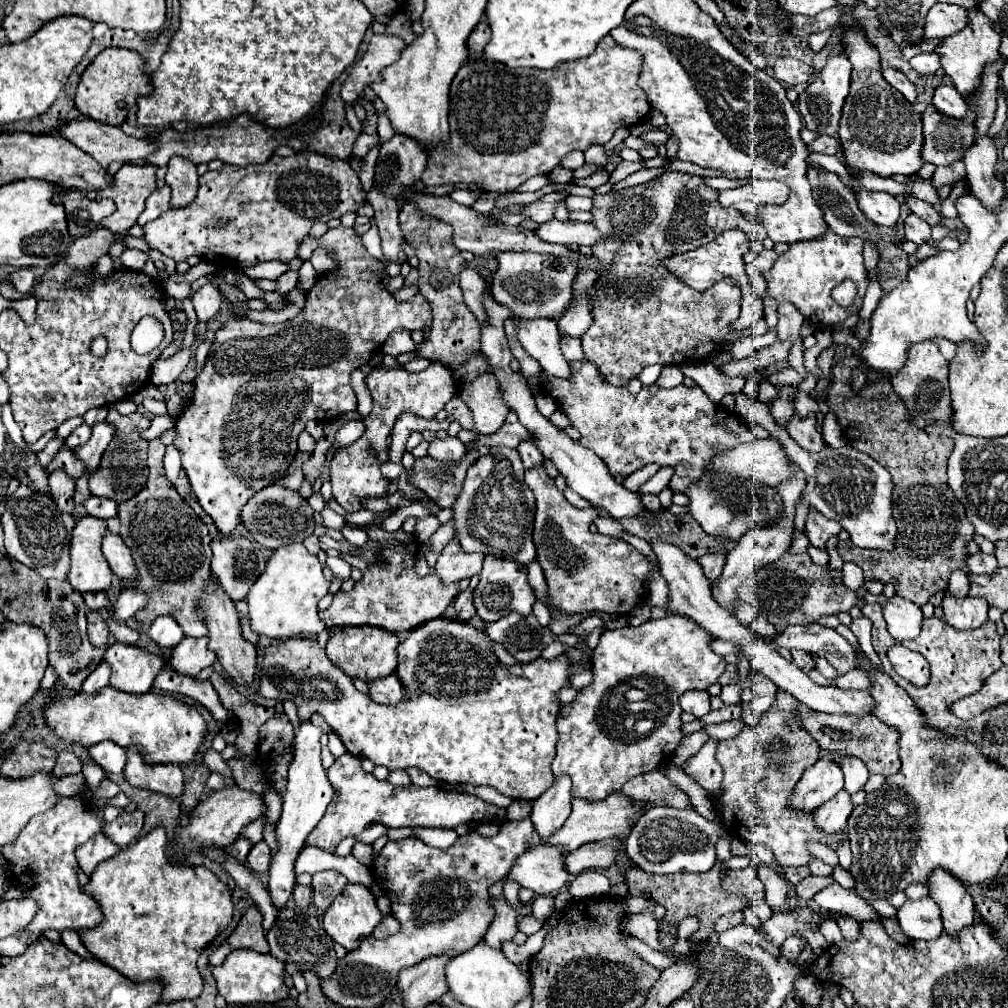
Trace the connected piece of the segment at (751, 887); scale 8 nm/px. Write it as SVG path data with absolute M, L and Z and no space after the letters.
M748 866L744 870L728 870L722 878L722 888L728 894L744 894L748 898L748 906L762 922L772 914L772 908L764 900L764 884L756 874L756 866Z

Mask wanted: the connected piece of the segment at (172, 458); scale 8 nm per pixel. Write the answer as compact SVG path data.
M168 446L166 448L166 456L164 456L164 470L166 470L166 476L170 482L174 482L182 470L180 466L180 454L174 446Z

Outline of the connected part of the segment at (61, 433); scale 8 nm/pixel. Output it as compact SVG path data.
M68 418L66 422L62 422L58 428L56 428L56 438L60 440L60 438L64 438L64 436L68 436L76 426L80 426L84 420L82 418Z

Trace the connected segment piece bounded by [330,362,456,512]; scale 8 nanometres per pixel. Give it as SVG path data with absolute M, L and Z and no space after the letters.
M432 362L426 370L416 374L406 372L404 368L380 366L372 370L372 374L366 378L366 384L374 398L372 412L364 418L366 430L362 438L358 438L354 444L336 450L330 462L330 482L334 500L348 512L358 512L360 500L368 496L386 496L388 480L380 474L378 466L380 462L388 460L388 436L392 434L396 418L404 412L412 412L422 418L434 418L452 400L452 396L456 396L456 380L452 378L450 368L440 362Z

